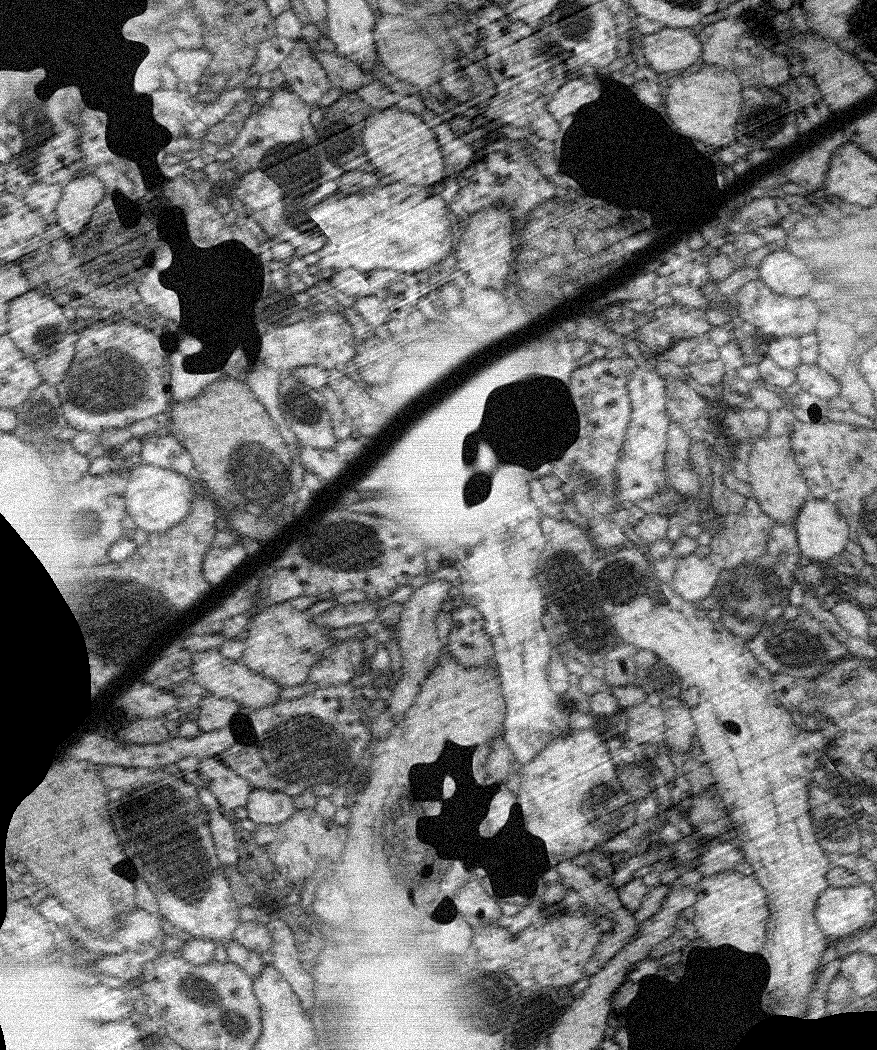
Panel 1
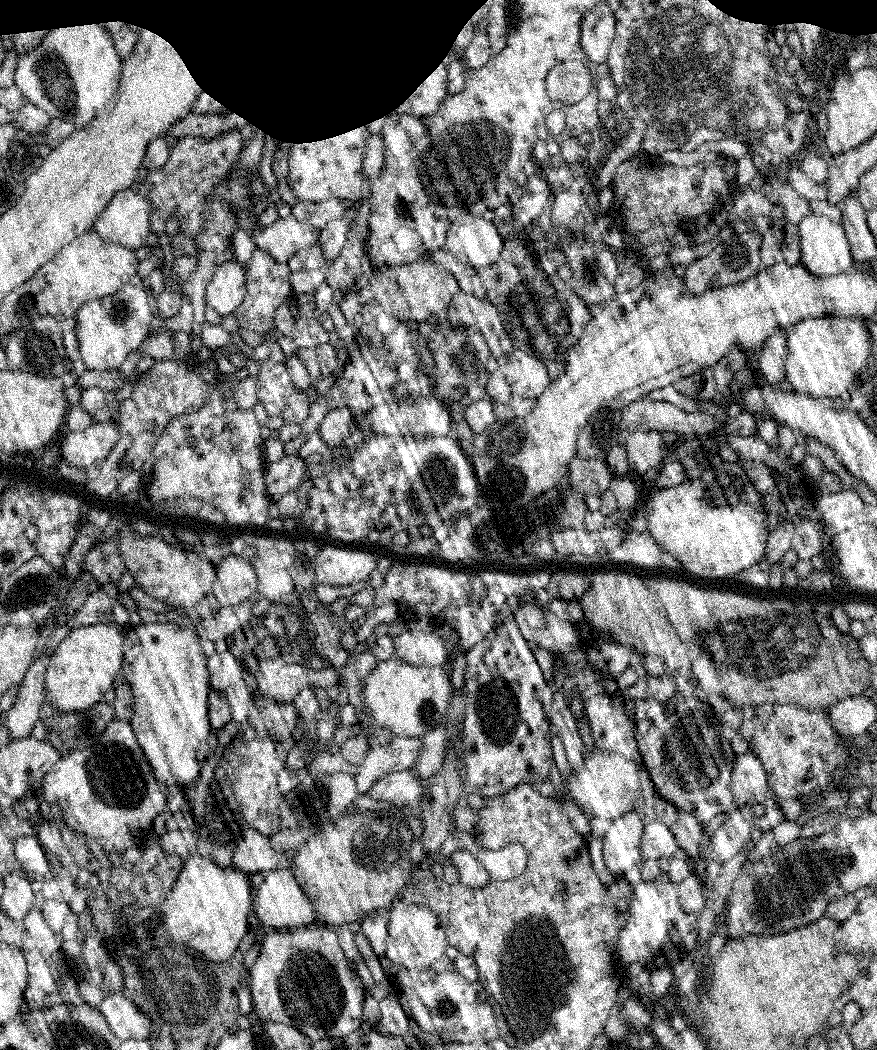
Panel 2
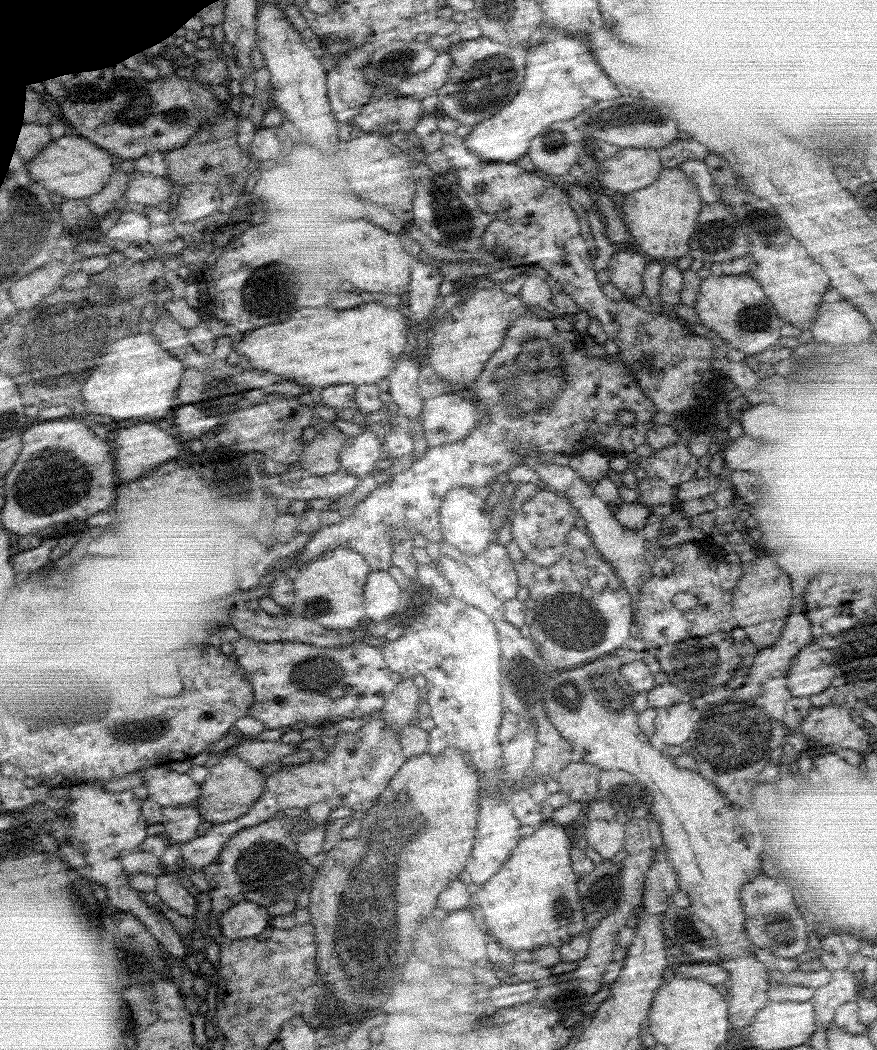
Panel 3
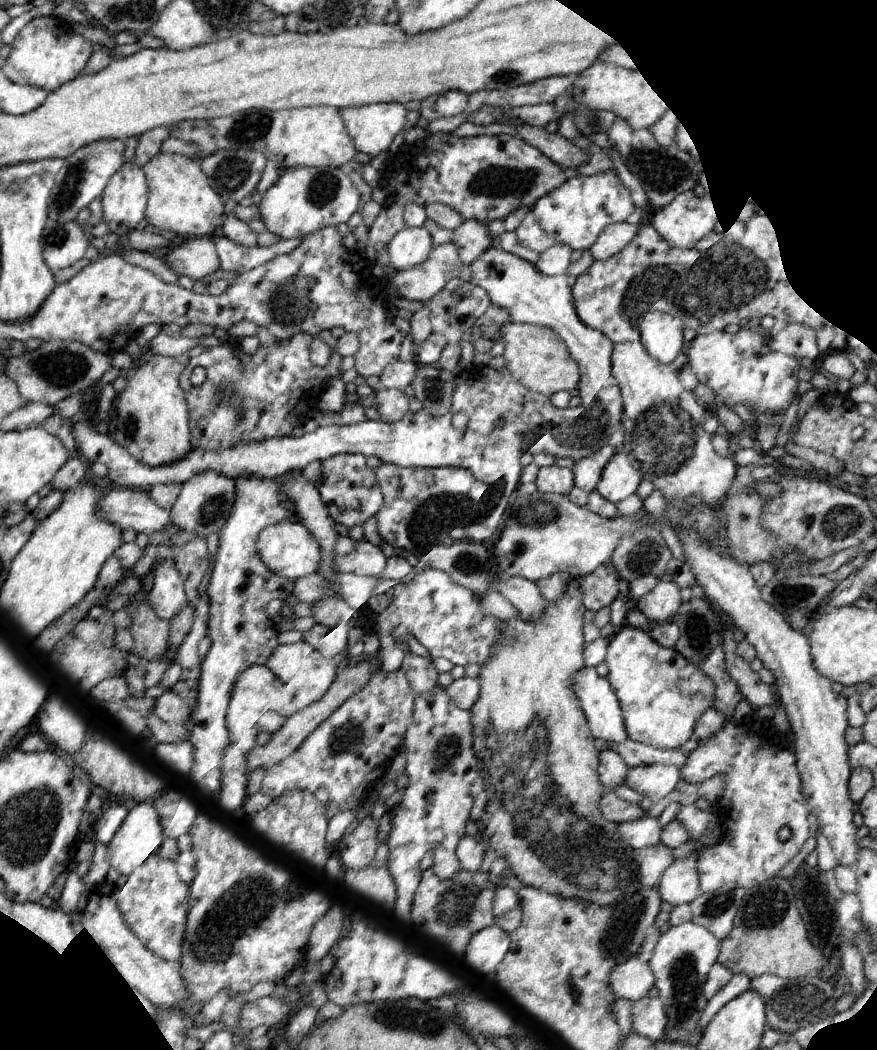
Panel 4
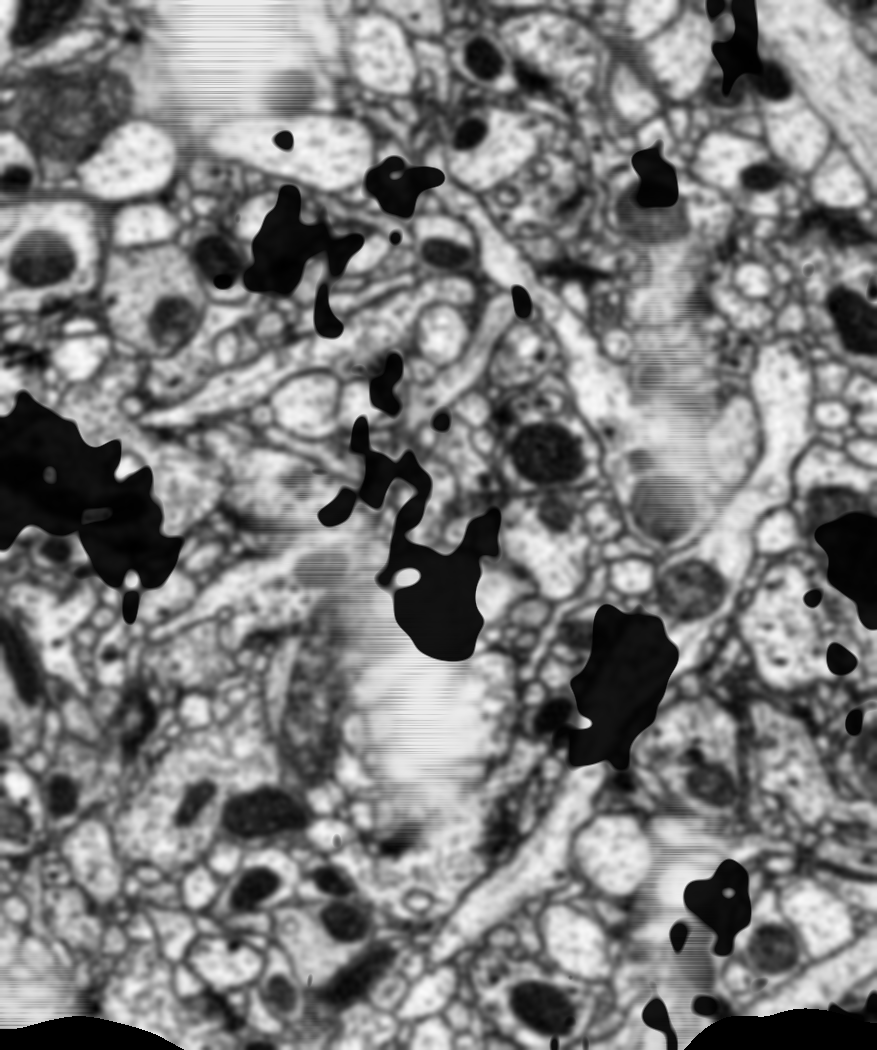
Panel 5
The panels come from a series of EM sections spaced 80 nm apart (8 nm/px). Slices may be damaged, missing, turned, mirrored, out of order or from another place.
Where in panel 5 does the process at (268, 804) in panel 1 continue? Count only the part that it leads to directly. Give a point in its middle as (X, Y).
(193, 710)

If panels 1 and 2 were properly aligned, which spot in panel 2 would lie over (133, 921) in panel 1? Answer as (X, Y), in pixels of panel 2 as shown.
(871, 919)

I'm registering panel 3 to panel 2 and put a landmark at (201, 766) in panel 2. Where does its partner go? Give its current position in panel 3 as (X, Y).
(274, 375)

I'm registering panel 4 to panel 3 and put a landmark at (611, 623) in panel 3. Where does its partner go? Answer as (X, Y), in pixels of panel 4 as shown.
(468, 495)

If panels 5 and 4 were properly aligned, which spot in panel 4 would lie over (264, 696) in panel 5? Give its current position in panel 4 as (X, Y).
(520, 869)

